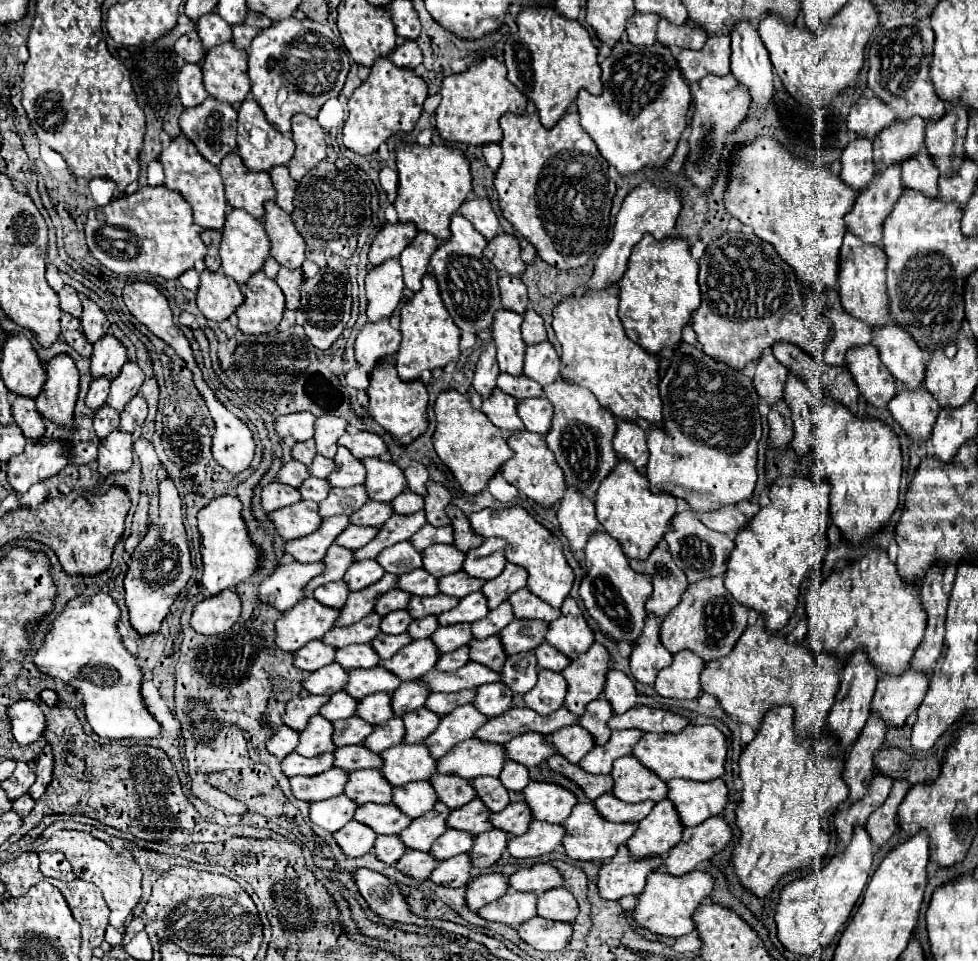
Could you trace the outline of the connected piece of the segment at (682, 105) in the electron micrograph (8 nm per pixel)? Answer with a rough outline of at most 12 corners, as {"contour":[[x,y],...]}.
{"contour":[[622,37],[578,93],[580,125],[620,175],[662,167],[690,89],[676,53]]}

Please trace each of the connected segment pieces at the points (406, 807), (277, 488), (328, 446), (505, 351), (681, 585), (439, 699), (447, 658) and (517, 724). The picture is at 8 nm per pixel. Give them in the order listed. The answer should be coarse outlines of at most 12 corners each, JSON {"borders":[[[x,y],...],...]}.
{"borders":[[[430,781],[394,787],[394,805],[420,817],[438,803]],[[270,483],[262,489],[262,507],[276,511],[300,501],[290,485]],[[334,415],[318,417],[318,453],[334,457],[348,423]],[[498,309],[492,339],[500,371],[520,375],[522,315]],[[664,545],[648,559],[630,559],[650,573],[654,591],[646,609],[658,617],[680,601],[688,587]],[[476,691],[432,693],[426,707],[440,717],[472,703]],[[470,649],[442,653],[436,669],[450,673],[470,661]],[[512,707],[476,733],[482,741],[508,743],[528,731],[554,733],[580,717],[560,707],[538,715]]]}

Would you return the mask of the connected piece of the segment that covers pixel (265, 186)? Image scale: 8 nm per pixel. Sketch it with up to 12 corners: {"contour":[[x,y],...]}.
{"contour":[[236,151],[220,163],[226,199],[260,219],[274,199],[268,173],[252,173]]}

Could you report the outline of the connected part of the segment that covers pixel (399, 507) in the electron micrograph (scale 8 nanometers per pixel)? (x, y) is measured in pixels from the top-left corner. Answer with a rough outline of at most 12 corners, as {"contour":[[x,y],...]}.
{"contour":[[410,489],[392,501],[398,515],[408,515],[424,509],[424,497]]}

